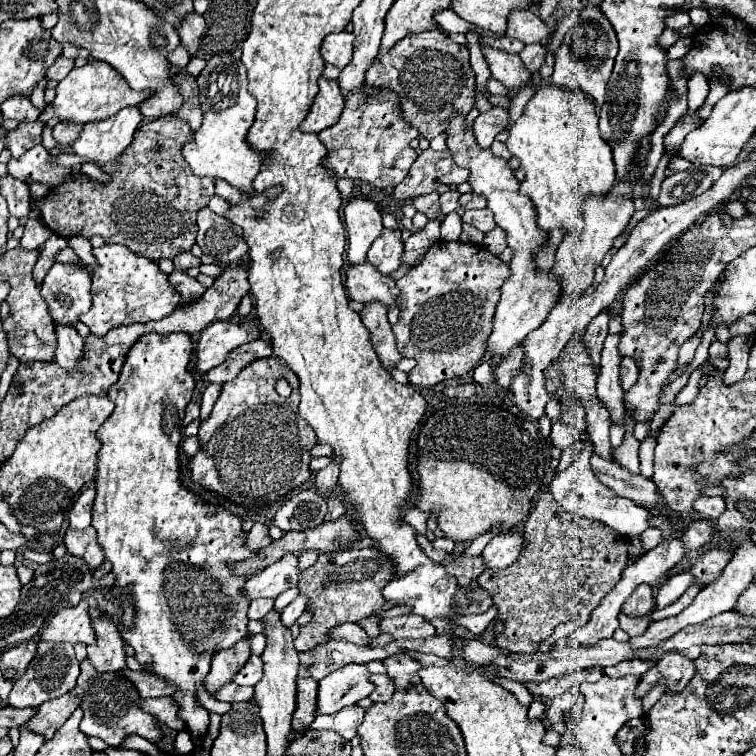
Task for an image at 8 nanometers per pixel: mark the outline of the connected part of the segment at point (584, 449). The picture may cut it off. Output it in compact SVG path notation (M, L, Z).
M584 435L576 441L580 443L580 449L574 457L574 461L560 473L554 475L552 483L550 483L550 493L560 501L560 505L568 511L568 513L576 513L576 515L584 515L588 519L598 519L602 523L606 523L608 527L624 533L628 539L638 539L648 527L652 527L654 515L650 509L636 505L634 501L626 499L626 497L618 497L612 489L608 489L606 485L602 485L590 467L590 457L592 457L592 443L584 441Z

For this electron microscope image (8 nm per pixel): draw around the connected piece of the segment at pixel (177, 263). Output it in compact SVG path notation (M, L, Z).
M182 253L182 255L176 255L174 257L174 269L188 269L188 267L200 267L200 259L194 257L192 253Z

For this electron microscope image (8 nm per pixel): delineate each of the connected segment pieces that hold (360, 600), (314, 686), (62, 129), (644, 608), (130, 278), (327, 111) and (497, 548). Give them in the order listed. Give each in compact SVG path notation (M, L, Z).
M344 549L334 553L322 553L318 561L300 573L298 589L306 595L308 611L312 611L312 620L300 628L298 637L294 640L295 649L307 651L320 643L329 641L328 635L334 625L346 621L360 621L370 617L376 609L390 609L392 605L384 605L384 597L380 597L380 589L388 577L392 565L376 553L376 549Z
M298 679L298 697L296 697L296 713L292 717L292 725L296 731L304 733L310 729L316 717L316 697L318 697L318 681L314 679Z
M58 123L52 129L52 135L54 135L54 139L60 145L72 145L80 137L80 131L82 131L82 125L64 125L64 123Z
M640 585L632 591L632 595L624 601L622 605L622 613L628 617L644 617L648 615L652 609L656 607L654 603L654 593L650 585Z
M102 245L92 253L100 267L92 275L92 309L82 317L92 335L104 337L110 329L122 325L158 321L178 307L180 293L170 285L168 275L160 271L156 261L140 257L122 245Z
M320 77L318 87L320 87L320 91L310 109L310 117L304 123L306 133L320 133L322 129L336 125L336 121L340 119L342 109L344 109L344 99L340 95L340 87L336 81Z
M520 531L496 535L482 553L486 569L506 569L508 565L512 565L512 561L518 559L522 547L524 547L524 537Z

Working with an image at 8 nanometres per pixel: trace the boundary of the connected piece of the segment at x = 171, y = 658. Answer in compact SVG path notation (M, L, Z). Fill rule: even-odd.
M148 333L128 351L120 377L108 391L108 399L116 407L96 431L102 447L98 451L92 527L98 531L98 545L104 549L104 559L112 565L110 573L114 575L112 587L94 589L98 609L118 625L122 639L134 647L134 657L142 669L176 687L172 699L178 705L178 717L186 723L196 749L200 749L202 739L208 735L210 711L198 703L198 687L204 685L204 677L210 673L214 653L232 647L248 633L246 613L250 599L242 587L252 575L236 575L232 563L246 561L258 551L248 549L246 531L242 531L238 515L230 513L222 503L206 503L180 481L178 447L182 443L182 419L194 391L194 375L188 369L192 351L192 339L186 333L170 333L168 337ZM120 587L124 587L124 593L112 595L112 589ZM126 605L132 605L136 611L132 627L122 623Z

